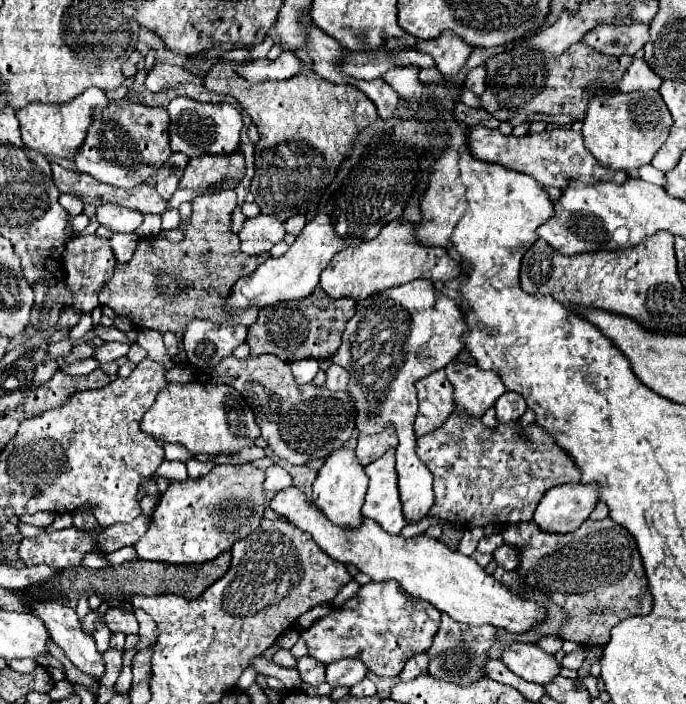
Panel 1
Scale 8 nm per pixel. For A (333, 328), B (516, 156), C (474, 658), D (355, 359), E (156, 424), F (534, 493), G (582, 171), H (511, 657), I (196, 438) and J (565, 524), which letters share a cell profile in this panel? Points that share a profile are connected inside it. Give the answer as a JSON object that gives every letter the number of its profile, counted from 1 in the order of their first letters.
{"A":1,"B":2,"C":3,"D":4,"E":5,"F":6,"G":2,"H":7,"I":5,"J":8}

